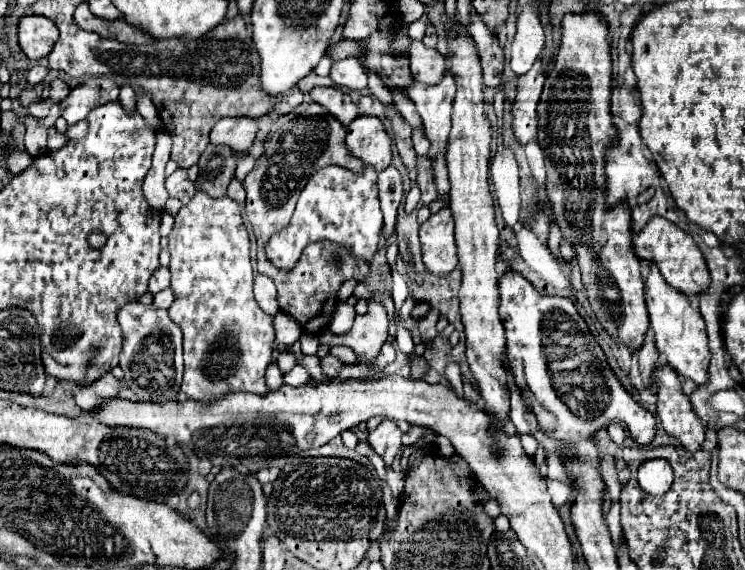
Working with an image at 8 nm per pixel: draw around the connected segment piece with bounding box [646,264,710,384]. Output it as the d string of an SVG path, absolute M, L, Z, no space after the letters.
M648 264L646 306L650 314L650 328L654 330L656 338L656 350L664 356L666 364L670 364L678 374L694 380L694 384L704 384L708 378L708 362L710 362L704 318L698 310L692 308L686 296L674 292L672 288L666 288L666 280L662 280L662 274L658 274L654 264Z

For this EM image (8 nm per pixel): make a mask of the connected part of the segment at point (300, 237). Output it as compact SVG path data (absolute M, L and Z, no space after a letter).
M330 164L310 176L306 188L300 192L294 216L286 230L278 232L268 242L268 258L278 268L292 268L300 258L304 246L316 240L330 240L344 246L352 256L366 260L372 266L378 250L378 230L382 226L382 210L376 188L376 172L364 164L364 172L348 172L348 168Z

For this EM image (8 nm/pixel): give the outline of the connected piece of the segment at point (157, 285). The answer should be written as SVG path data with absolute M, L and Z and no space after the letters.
M160 266L160 268L158 268L158 270L152 274L148 290L150 290L152 294L156 294L156 292L160 292L160 290L168 288L168 286L170 286L170 272L168 272L168 268Z

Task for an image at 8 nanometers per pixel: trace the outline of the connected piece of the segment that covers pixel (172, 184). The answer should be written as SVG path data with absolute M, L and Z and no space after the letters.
M178 168L172 176L166 178L166 190L172 198L178 198L182 204L188 204L192 200L192 196L196 194L194 184L190 182L186 170Z

